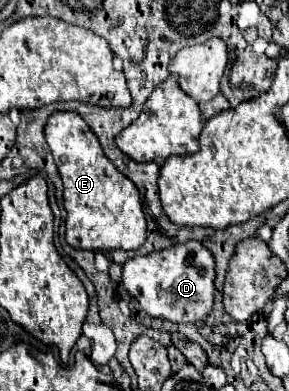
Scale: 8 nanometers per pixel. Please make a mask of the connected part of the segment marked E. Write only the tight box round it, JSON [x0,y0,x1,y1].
[44,111,146,251]

